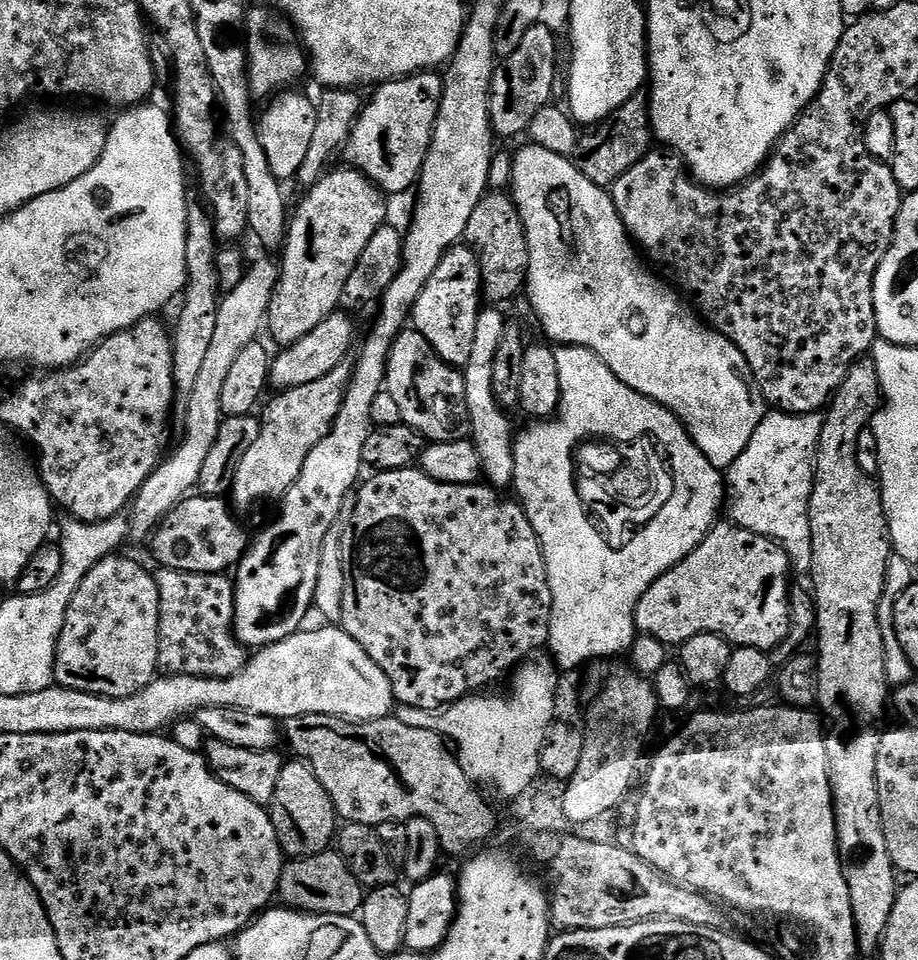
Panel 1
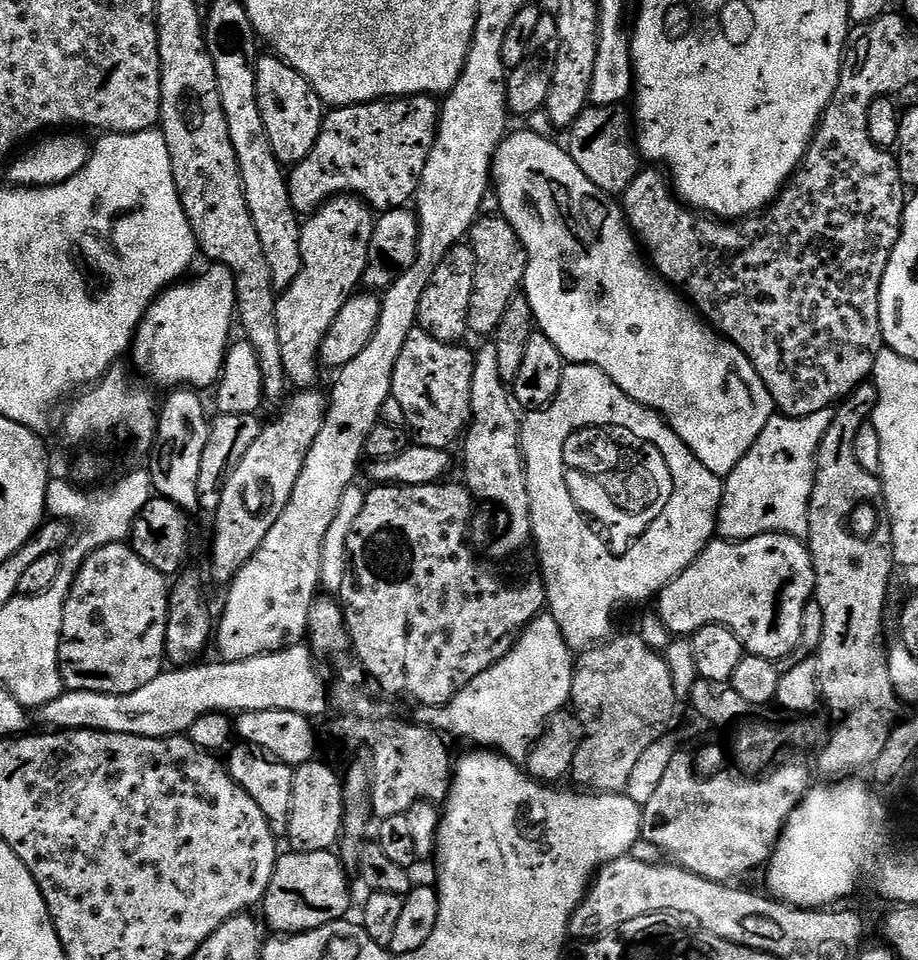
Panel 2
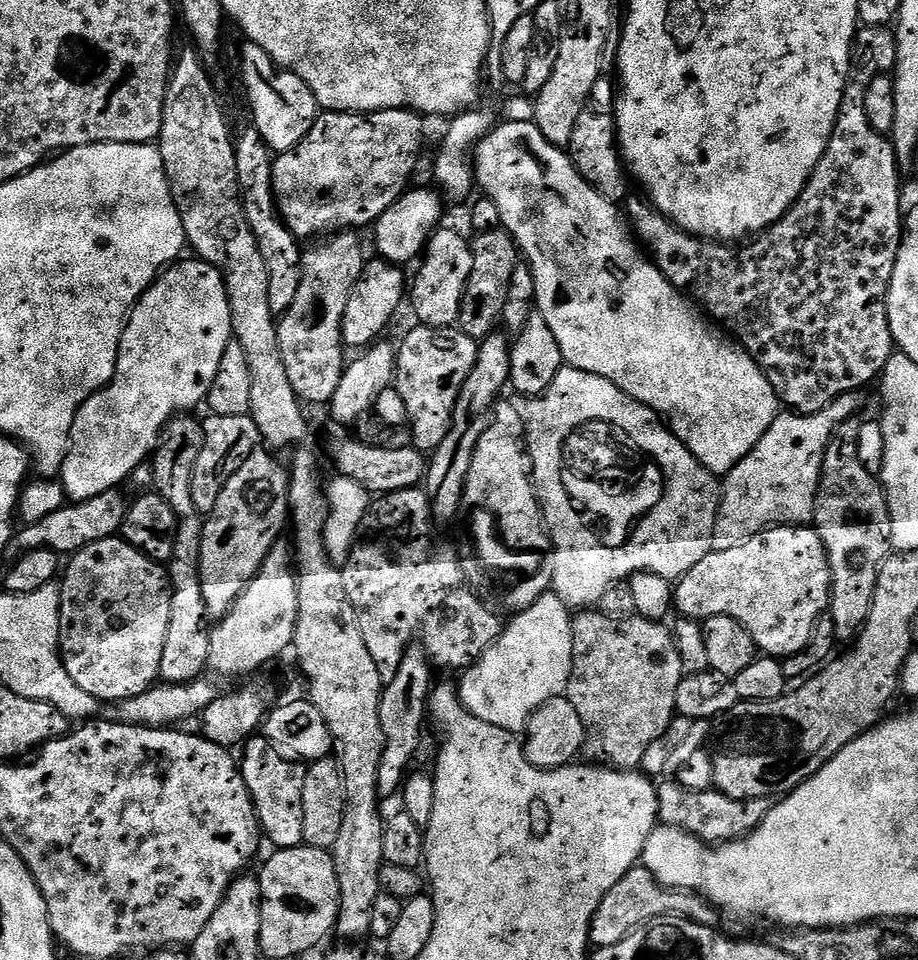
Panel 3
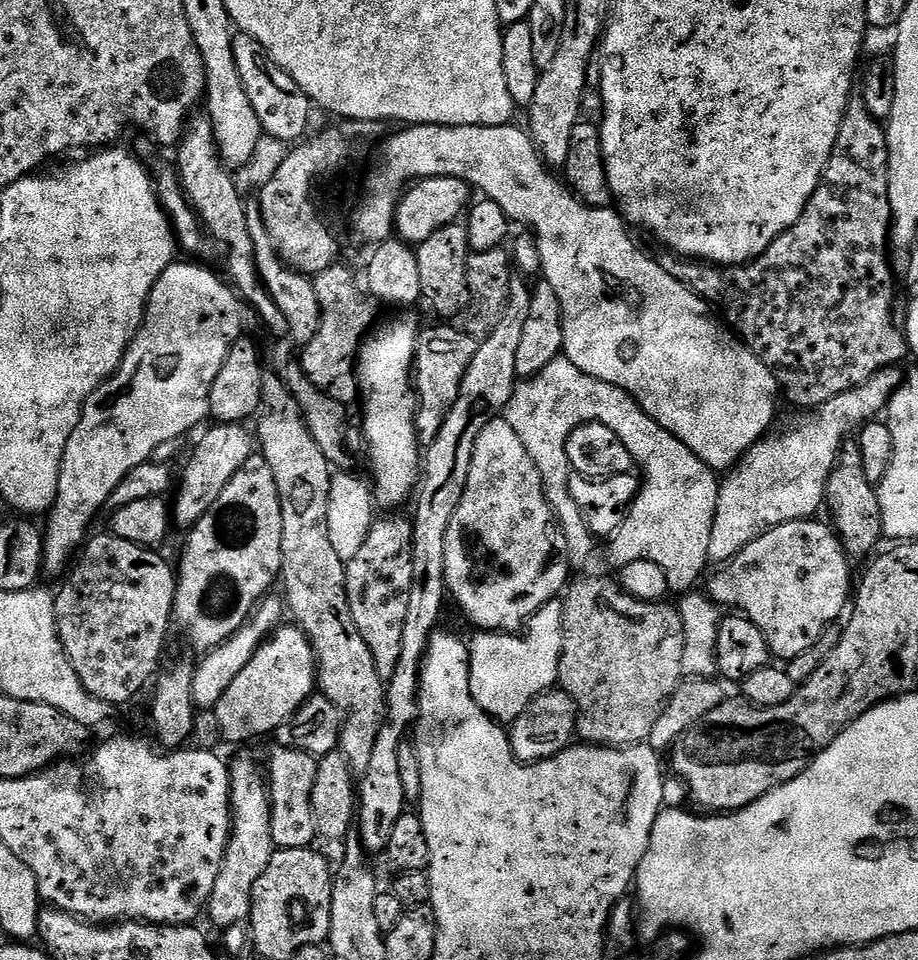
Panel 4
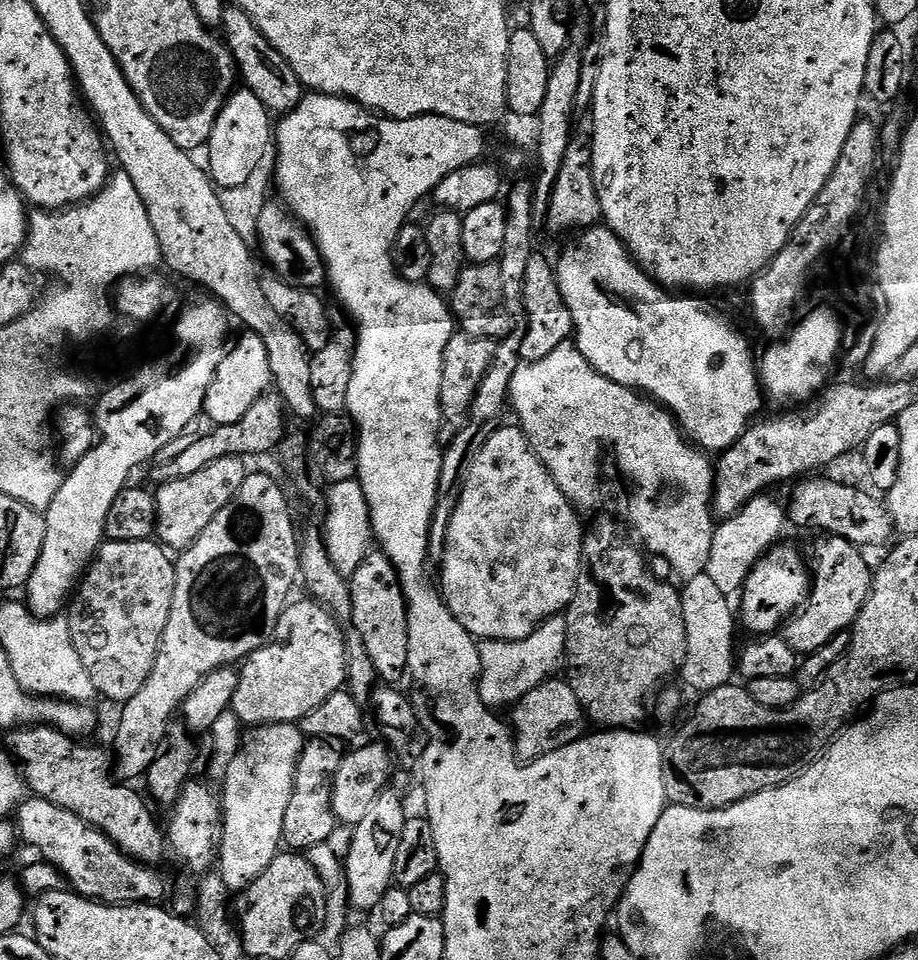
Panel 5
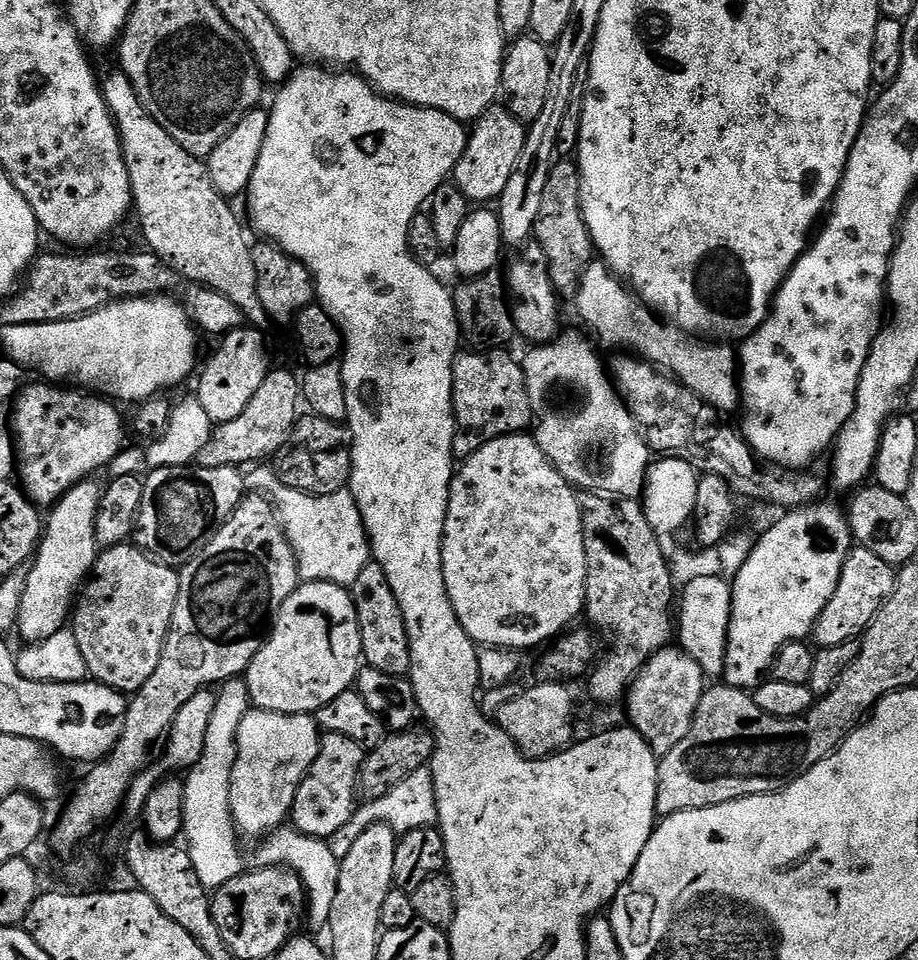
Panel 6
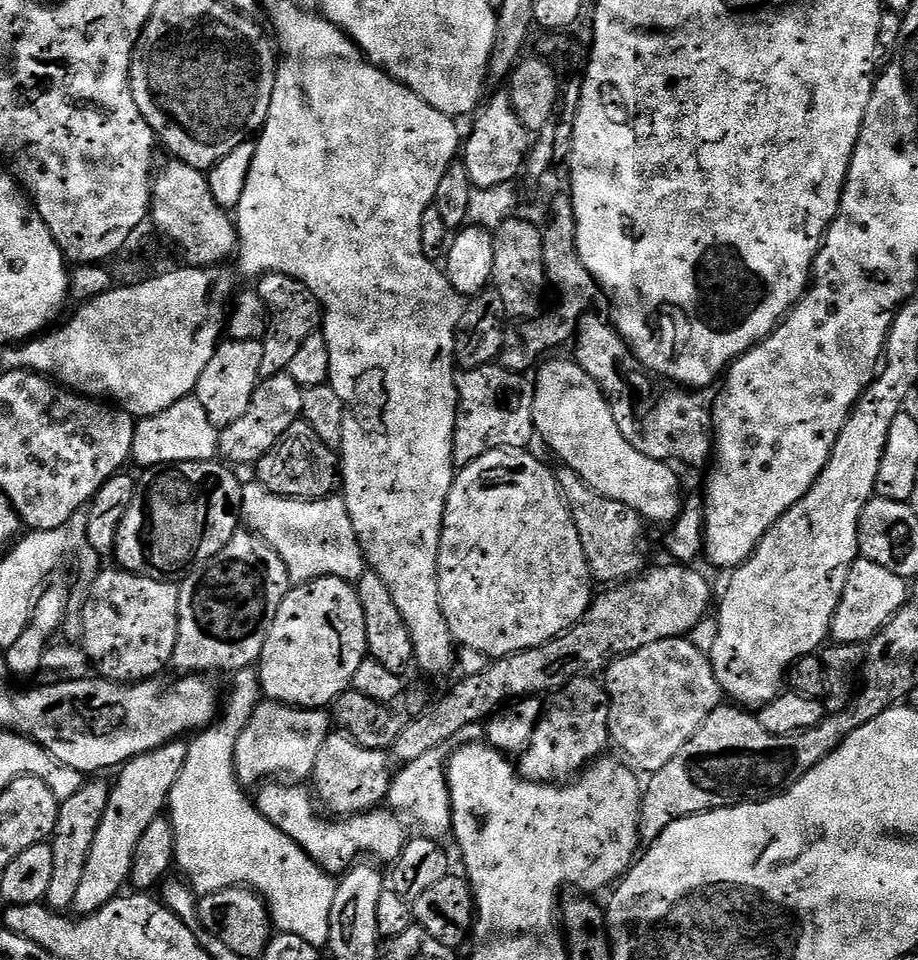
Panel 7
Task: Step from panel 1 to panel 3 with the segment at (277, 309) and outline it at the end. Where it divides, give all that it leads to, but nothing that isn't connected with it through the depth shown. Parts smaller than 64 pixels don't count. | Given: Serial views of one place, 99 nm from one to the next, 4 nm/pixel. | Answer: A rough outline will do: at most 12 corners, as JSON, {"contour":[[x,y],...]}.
{"contour":[[352,230],[304,252],[276,325],[290,386],[327,405],[346,367],[342,314],[366,263]]}

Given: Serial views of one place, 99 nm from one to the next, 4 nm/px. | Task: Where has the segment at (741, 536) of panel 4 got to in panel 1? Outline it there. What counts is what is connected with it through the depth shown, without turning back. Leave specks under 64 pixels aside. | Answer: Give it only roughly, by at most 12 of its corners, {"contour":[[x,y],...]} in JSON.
{"contour":[[765,411],[726,470],[731,523],[814,562],[820,412]]}

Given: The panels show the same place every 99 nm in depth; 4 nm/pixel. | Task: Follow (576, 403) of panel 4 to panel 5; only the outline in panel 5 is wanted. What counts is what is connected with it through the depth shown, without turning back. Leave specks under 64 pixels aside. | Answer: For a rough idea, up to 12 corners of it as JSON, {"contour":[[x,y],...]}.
{"contour":[[572,342],[508,398],[573,505],[612,440],[630,524],[685,581],[705,573],[714,464],[661,405]]}

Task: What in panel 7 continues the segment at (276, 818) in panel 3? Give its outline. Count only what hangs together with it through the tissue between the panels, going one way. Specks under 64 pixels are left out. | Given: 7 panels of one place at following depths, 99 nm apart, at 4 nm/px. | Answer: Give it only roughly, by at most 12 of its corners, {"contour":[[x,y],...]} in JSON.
{"contour":[[334,730],[310,777],[329,817],[387,801],[394,775],[385,749]]}

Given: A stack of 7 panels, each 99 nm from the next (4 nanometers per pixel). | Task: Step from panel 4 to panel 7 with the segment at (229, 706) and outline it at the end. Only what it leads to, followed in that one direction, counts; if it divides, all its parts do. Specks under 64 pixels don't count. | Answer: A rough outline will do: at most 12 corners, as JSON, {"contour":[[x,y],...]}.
{"contour":[[355,583],[289,587],[258,661],[267,699],[324,710],[367,656]]}

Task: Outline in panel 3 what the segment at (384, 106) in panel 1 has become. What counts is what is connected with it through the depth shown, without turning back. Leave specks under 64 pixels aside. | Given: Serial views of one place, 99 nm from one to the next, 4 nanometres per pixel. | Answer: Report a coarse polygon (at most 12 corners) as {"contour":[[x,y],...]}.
{"contour":[[321,111],[272,162],[304,242],[361,230],[413,183],[421,113]]}

